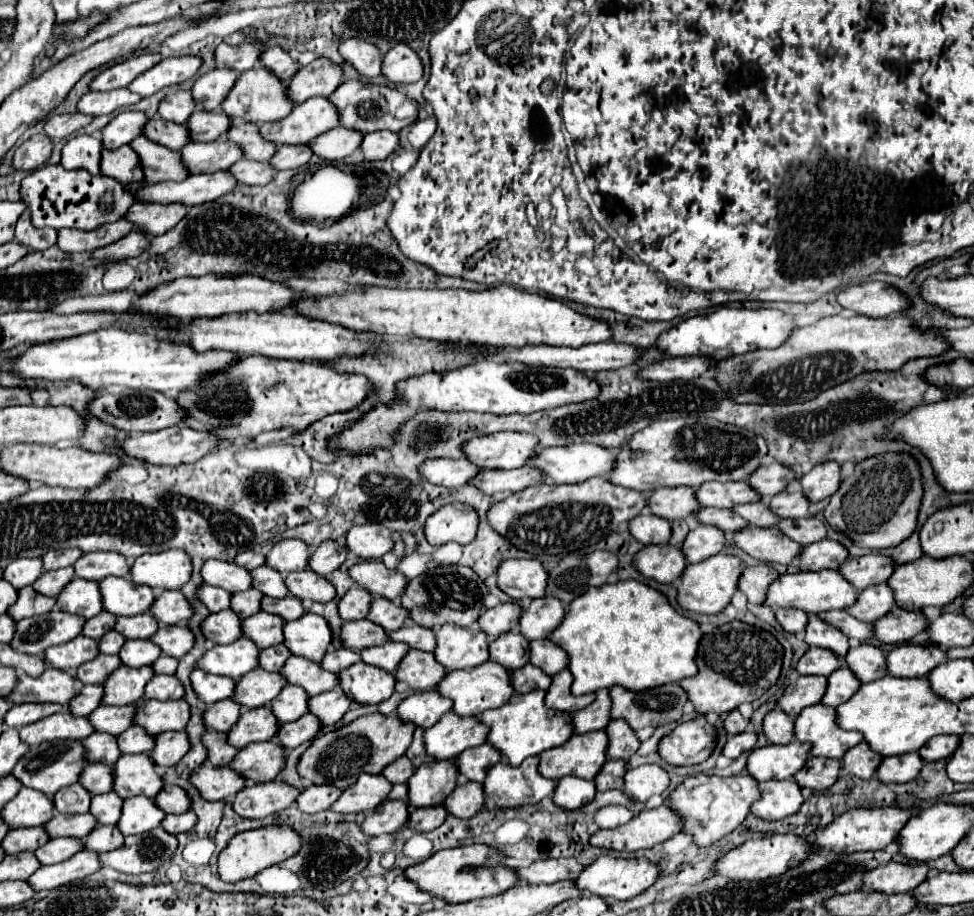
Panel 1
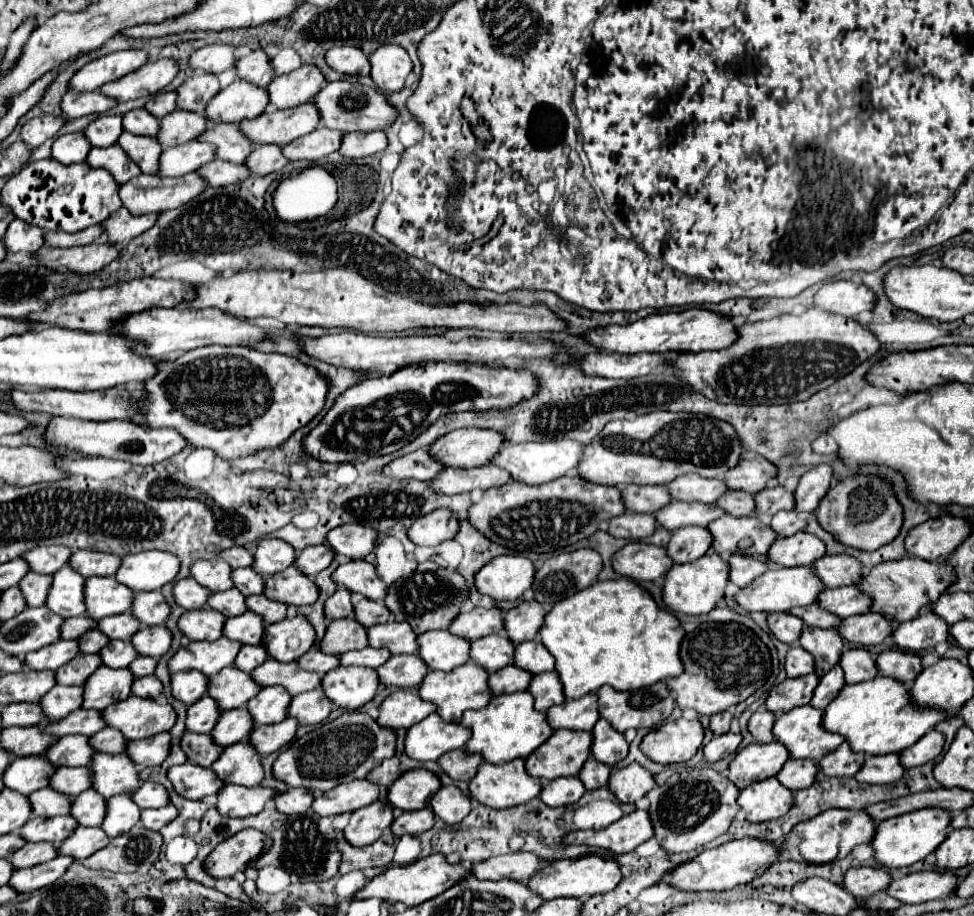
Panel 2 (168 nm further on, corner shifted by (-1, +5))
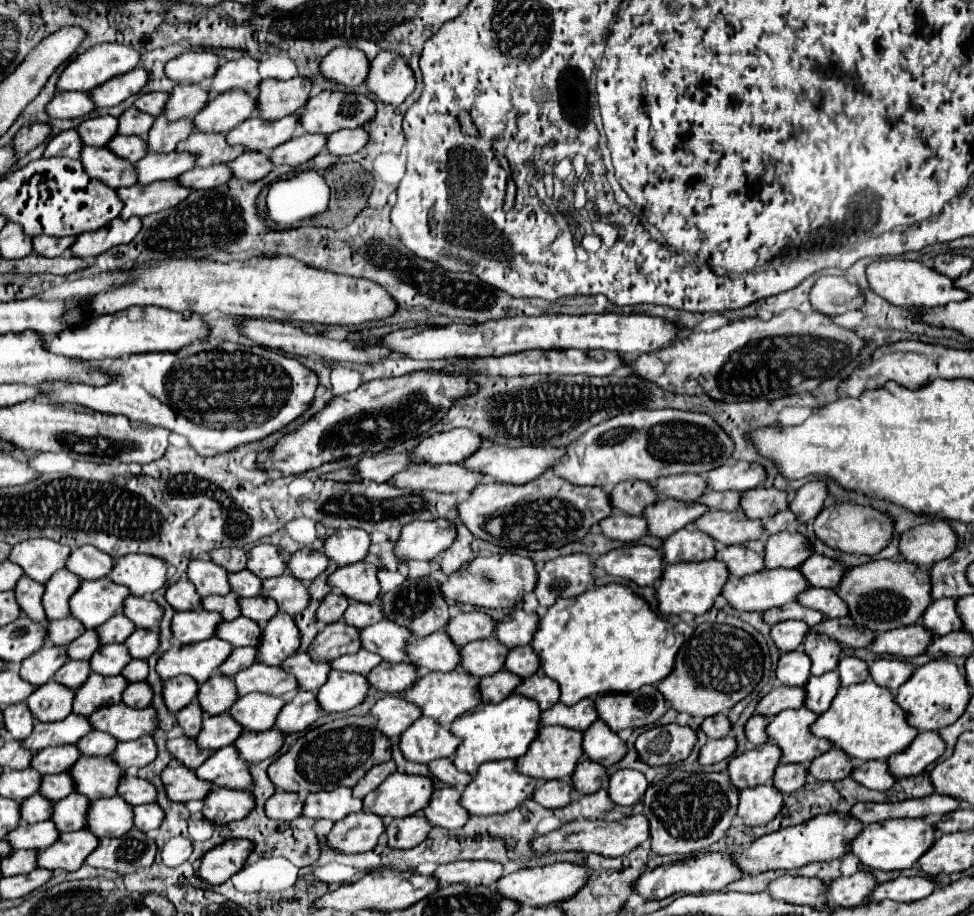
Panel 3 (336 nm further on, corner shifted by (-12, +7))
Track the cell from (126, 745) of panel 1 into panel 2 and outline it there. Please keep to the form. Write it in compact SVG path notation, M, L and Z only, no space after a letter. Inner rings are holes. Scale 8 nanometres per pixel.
M105 727L105 729L101 729L101 731L97 731L95 735L89 737L89 745L93 747L93 751L117 755L117 753L125 753L127 741L121 733L117 733L117 729Z

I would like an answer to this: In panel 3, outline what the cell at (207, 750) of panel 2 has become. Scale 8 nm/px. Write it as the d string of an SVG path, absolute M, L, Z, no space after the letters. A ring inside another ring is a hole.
M176 737L176 739L170 739L168 741L168 751L186 767L190 769L198 769L210 755L212 755L212 749L202 749L198 747L196 739L192 737Z

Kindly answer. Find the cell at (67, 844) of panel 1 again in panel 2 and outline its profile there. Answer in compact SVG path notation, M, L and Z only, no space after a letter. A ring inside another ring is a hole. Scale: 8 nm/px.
M25 843L7 861L13 865L13 869L27 869L27 867L35 867L39 863L47 863L53 857L57 857L57 847L53 847L49 843Z

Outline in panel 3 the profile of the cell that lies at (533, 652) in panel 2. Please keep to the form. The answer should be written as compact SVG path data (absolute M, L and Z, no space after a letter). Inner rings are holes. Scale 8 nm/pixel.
M532 645L514 647L514 649L510 649L504 667L520 677L528 677L540 669L540 657L532 651Z

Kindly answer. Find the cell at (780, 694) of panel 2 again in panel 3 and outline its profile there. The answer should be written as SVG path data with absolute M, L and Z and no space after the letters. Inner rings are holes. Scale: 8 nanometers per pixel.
M780 685L776 689L772 689L756 707L756 713L766 715L766 717L774 717L784 709L800 709L804 707L804 699L806 699L806 689L804 687L788 687L788 685Z

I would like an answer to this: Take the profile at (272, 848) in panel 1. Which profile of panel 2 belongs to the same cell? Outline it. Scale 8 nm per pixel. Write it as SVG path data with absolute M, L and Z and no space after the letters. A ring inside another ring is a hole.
M245 829L217 845L217 849L205 857L203 865L213 877L233 877L237 871L245 871L247 863L263 855L269 847L269 837L255 829Z

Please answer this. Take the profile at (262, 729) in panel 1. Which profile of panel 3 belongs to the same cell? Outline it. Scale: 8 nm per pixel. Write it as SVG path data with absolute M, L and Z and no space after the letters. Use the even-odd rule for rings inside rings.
M220 713L220 715L212 715L204 719L204 727L200 735L196 737L196 741L200 743L200 747L218 751L226 745L232 745L240 737L242 731L244 729L230 713Z

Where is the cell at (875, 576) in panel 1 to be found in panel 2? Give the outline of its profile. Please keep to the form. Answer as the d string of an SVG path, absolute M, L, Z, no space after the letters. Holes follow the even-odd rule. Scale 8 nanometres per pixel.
M825 555L813 563L813 569L825 587L855 585L863 575L863 565L849 555Z

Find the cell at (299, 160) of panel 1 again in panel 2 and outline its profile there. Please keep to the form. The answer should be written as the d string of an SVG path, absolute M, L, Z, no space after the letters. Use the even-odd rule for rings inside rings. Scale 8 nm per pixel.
M257 145L253 153L245 159L245 167L251 169L251 175L269 175L281 171L289 161L283 157L281 147L277 145Z

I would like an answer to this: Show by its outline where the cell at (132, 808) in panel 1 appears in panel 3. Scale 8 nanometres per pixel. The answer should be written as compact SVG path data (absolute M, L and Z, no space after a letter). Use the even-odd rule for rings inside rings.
M120 795L92 801L92 811L88 813L88 829L96 831L96 835L100 835L100 837L120 837L120 835L126 835L132 827L134 827L134 809L132 809L130 803L120 799Z

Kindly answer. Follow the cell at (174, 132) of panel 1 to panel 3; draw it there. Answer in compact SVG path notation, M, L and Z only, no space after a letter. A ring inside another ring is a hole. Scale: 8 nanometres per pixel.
M130 107L120 115L120 133L122 135L148 135L150 127L154 123L152 115L146 115L144 111Z

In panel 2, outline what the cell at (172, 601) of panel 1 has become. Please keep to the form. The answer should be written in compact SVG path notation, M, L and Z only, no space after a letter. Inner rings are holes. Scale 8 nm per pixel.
M141 591L133 595L133 605L131 605L131 613L133 617L137 617L143 625L153 627L153 625L163 625L167 615L169 615L169 605L165 603L161 591Z

